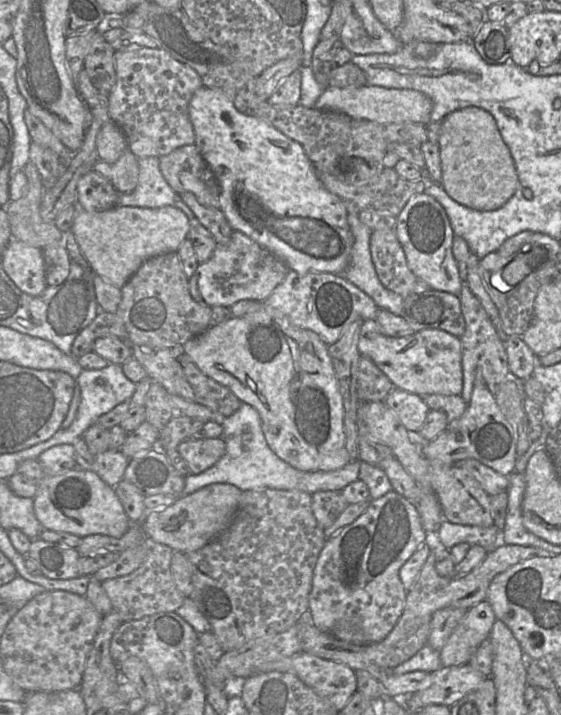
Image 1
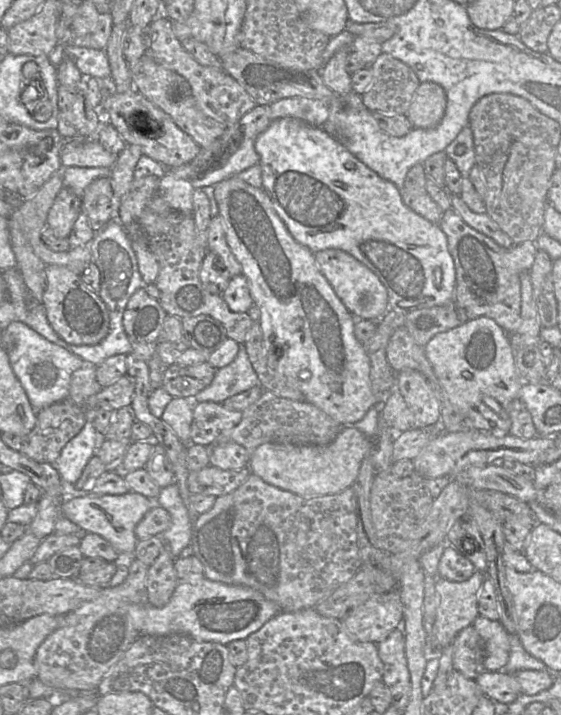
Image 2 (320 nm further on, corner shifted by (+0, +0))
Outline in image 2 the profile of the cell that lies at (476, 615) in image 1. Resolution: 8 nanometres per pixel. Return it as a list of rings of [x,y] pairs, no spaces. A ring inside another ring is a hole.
[[[479,615],[472,625],[483,641],[486,671],[496,672],[504,669],[510,657],[509,634],[499,620],[490,620]]]

